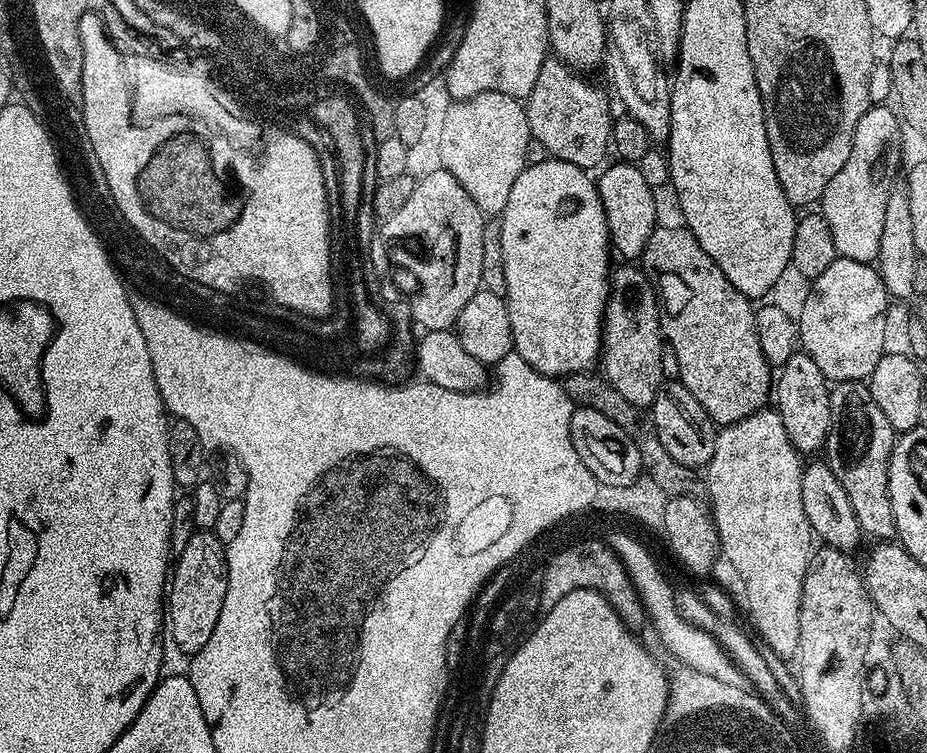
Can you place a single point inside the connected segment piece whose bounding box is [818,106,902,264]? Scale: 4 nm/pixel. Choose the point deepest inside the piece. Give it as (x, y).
(854, 205)

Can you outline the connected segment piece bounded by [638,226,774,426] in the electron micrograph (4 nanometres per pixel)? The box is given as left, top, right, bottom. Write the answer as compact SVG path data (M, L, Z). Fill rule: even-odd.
M658 226L650 234L644 253L638 261L639 267L653 288L656 289L656 302L660 305L660 330L667 347L674 350L677 358L675 371L681 384L698 398L706 414L717 425L733 424L750 414L761 411L769 403L770 393L774 388L774 372L768 367L758 346L756 329L756 308L753 301L733 286L718 270L714 258L698 246L698 238L687 226L664 228Z

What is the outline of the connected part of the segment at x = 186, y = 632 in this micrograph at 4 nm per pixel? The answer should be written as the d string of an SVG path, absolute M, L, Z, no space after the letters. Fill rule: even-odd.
M196 531L175 559L166 596L166 616L172 638L186 656L195 655L210 640L225 601L227 585L226 546L213 531Z

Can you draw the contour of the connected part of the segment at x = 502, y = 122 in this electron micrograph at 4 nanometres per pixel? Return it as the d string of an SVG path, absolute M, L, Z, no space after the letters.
M479 92L468 100L457 100L449 105L440 124L439 167L458 178L458 186L474 198L485 217L499 217L506 206L506 198L510 198L514 178L518 178L529 163L528 145L532 140L532 131L526 118L526 107L515 95L507 92Z

